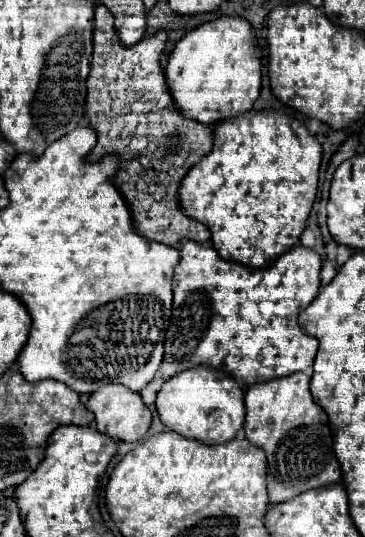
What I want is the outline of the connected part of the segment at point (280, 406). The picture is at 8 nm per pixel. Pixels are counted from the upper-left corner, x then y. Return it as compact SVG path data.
M294 373L282 379L256 383L246 391L244 403L246 403L244 435L252 445L260 447L266 453L266 463L268 463L266 481L268 481L270 505L288 501L290 497L296 497L298 493L306 493L306 489L338 483L342 479L340 465L332 451L332 429L328 425L328 417L322 411L322 407L314 403L310 395L310 377L306 373Z

